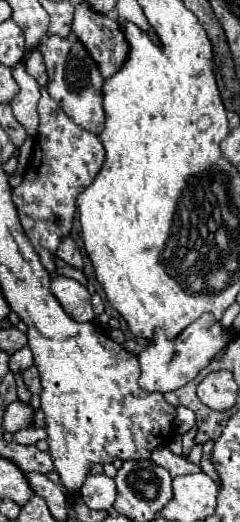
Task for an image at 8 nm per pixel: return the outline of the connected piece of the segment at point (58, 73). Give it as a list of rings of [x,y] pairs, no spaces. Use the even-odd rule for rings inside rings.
[[[71,33],[69,37],[59,37],[59,35],[51,35],[47,37],[41,47],[39,47],[43,61],[47,65],[47,73],[49,73],[49,95],[61,105],[61,109],[83,129],[91,131],[91,133],[101,133],[103,131],[103,123],[105,123],[105,111],[103,111],[103,77],[99,73],[97,63],[91,59],[89,51],[83,47],[83,43],[79,43],[79,39],[75,39],[75,35]]]

